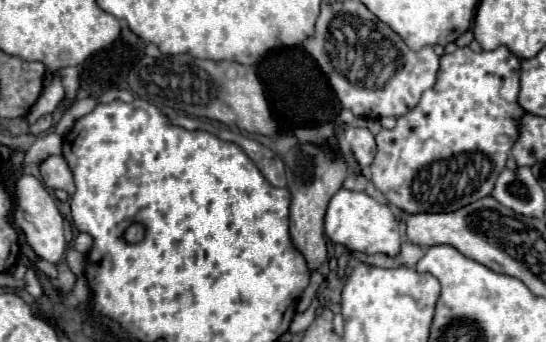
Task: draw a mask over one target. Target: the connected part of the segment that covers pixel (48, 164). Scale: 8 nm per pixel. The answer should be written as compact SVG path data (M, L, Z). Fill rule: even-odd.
M46 157L38 167L40 167L40 175L42 175L42 181L46 183L46 187L64 189L70 195L74 193L74 179L72 179L72 171L70 171L66 159Z

